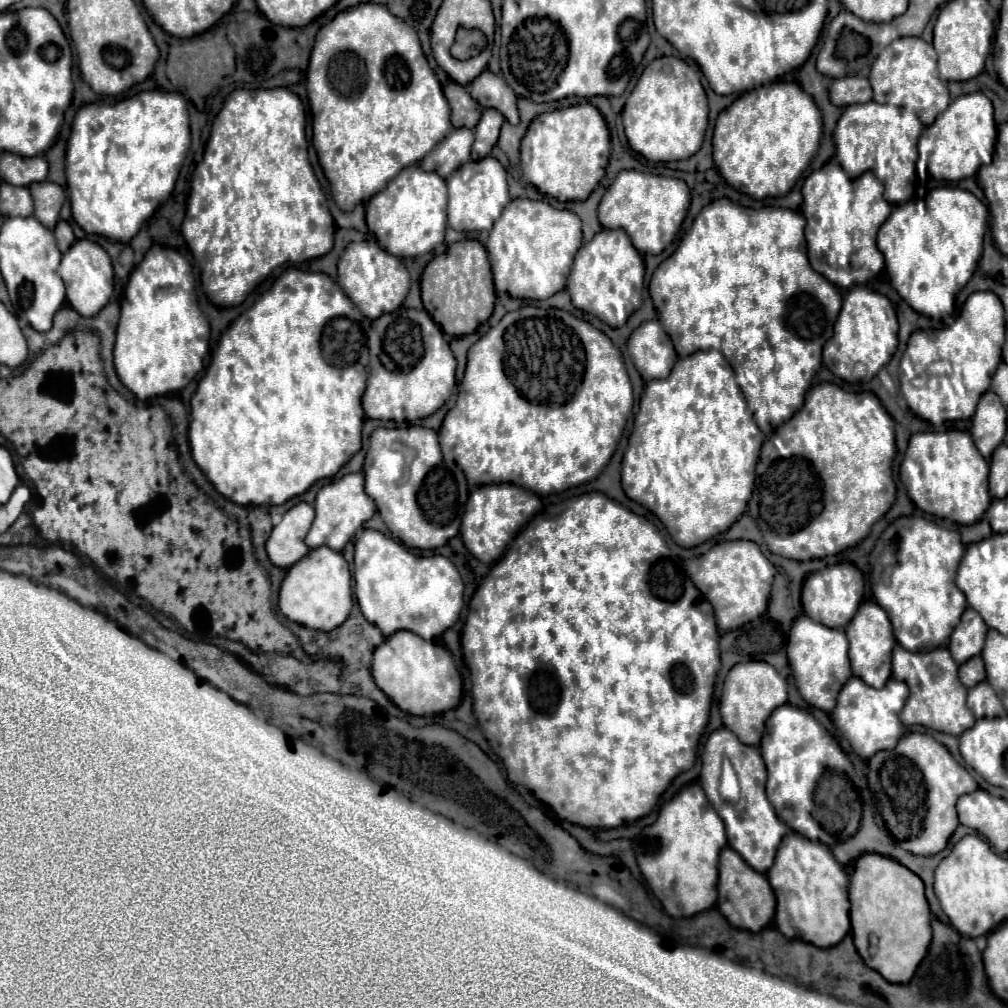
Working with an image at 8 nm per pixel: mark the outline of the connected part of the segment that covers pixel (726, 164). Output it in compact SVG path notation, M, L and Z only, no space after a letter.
M774 82L766 84L762 88L754 88L734 100L726 110L720 112L714 128L714 162L724 176L724 180L740 190L742 194L748 194L756 200L768 198L768 196L784 196L792 190L800 174L808 168L810 160L814 158L818 144L822 136L822 116L812 100L810 94L806 94L798 84L794 82Z

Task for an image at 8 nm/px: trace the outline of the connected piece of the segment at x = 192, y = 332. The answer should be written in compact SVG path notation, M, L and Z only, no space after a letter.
M152 246L130 274L116 328L114 368L120 382L140 400L180 392L204 368L210 326L194 300L190 262L176 250Z

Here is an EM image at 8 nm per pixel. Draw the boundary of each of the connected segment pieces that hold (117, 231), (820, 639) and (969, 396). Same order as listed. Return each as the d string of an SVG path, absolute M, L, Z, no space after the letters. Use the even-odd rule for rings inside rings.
M148 90L112 106L86 104L76 112L72 134L66 148L68 198L76 224L88 232L116 242L130 242L154 210L172 194L182 162L190 148L188 102L178 92Z
M806 614L798 616L788 636L788 660L802 698L824 712L832 712L842 684L846 684L846 680L852 676L844 630L826 628L824 624L810 620Z
M974 292L952 324L937 330L916 332L918 334L910 336L908 348L900 362L900 387L910 410L934 426L940 426L946 420L972 418L982 392L990 388L996 366L1002 360L1006 326L1000 298L994 292ZM920 332L926 332L926 338L922 338ZM942 360L950 362L952 366L948 376L926 372L926 364L936 364Z

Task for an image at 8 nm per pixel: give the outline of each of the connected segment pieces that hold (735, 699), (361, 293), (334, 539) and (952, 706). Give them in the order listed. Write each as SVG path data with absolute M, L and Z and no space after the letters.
M746 662L732 666L732 670L728 672L720 698L720 714L724 726L732 730L742 744L758 746L770 712L786 702L788 702L786 680L768 662Z
M364 240L364 242L350 242L346 246L342 258L338 260L338 284L356 304L356 308L364 316L370 316L374 320L402 306L410 290L410 276L400 258L390 256L386 250L378 246L376 240Z
M362 472L346 474L338 482L330 482L324 488L320 488L320 492L316 496L316 502L314 502L314 508L316 508L316 518L314 518L314 524L312 524L310 532L306 534L308 548L328 546L328 548L334 548L336 552L342 552L344 546L356 534L356 530L366 520L370 520L374 516L374 512L376 512L374 500L370 500L370 496L364 492L364 476L362 476Z
M894 646L892 652L892 678L906 682L910 696L902 708L902 724L922 724L926 728L960 736L966 728L974 726L974 714L966 706L966 688L958 680L958 664L952 660L948 648L936 648L930 652L908 652L902 646Z

